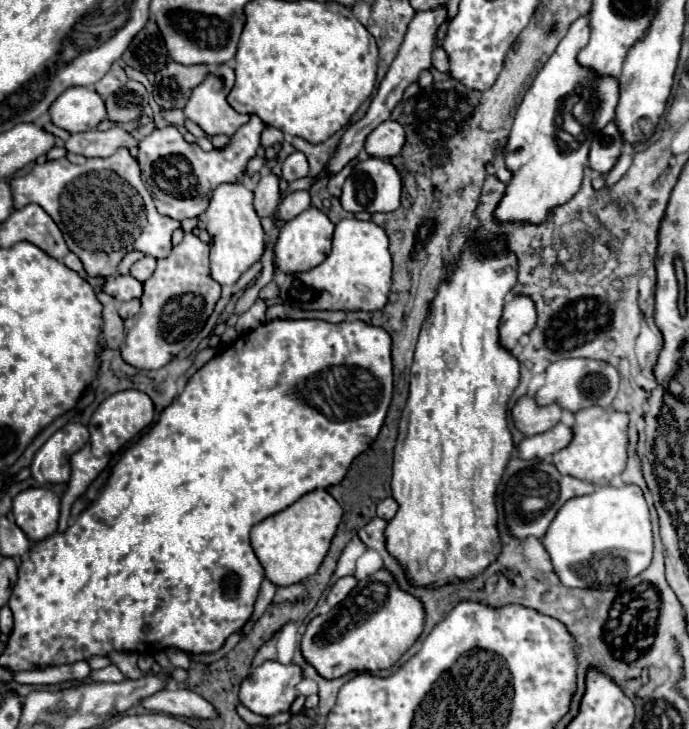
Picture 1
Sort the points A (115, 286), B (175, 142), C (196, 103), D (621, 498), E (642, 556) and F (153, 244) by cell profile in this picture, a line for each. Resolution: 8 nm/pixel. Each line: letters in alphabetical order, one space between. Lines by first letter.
A
B
C
D E
F

